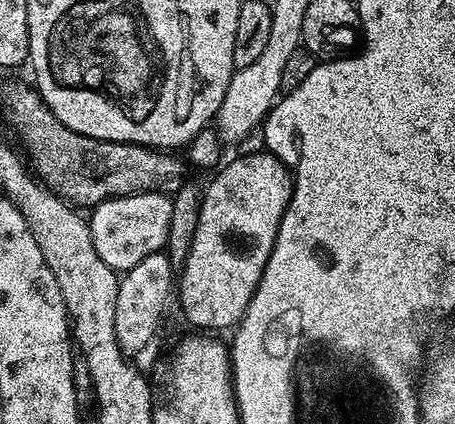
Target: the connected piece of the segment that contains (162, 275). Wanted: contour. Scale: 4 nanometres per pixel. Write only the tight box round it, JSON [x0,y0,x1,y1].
[116,251,176,354]

